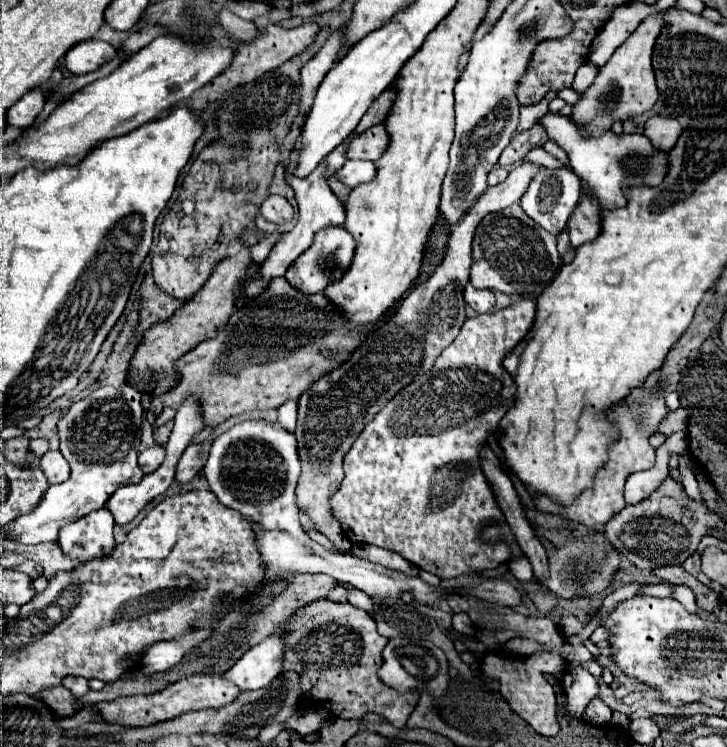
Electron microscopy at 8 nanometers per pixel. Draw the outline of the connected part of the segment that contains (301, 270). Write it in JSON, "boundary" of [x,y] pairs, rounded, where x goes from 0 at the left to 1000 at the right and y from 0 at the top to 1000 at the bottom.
{"boundary":[[[450,303],[433,313],[431,327],[409,345],[409,351],[403,351],[403,356],[398,356],[392,372],[398,375],[400,383],[406,383],[420,394],[444,391],[453,380],[466,378],[472,372],[472,367],[480,361],[486,351],[486,340],[488,340],[488,319],[472,303]]]}

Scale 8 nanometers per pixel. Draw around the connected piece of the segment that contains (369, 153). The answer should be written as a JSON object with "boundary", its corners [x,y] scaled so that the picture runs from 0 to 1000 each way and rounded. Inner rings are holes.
{"boundary":[[[519,166],[502,174],[494,185],[488,185],[477,198],[477,212],[497,212],[497,214],[521,214],[532,201],[538,185],[527,166]]]}

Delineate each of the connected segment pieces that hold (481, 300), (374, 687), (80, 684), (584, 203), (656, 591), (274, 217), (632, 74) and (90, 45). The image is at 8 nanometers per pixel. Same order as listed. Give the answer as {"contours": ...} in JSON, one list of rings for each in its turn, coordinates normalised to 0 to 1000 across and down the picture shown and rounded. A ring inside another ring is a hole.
{"contours":[[[[648,380],[640,383],[640,402],[659,420],[675,418],[681,412],[681,394],[678,394],[678,388],[656,388]]],[[[450,801],[433,803],[409,817],[395,833],[392,851],[392,892],[414,902],[414,942],[428,937],[447,945],[464,961],[497,964],[505,953],[530,959],[541,972],[554,975],[574,945],[576,924],[546,926],[524,913],[519,897],[524,892],[524,873],[535,854],[519,846],[513,827],[480,806],[464,809]]],[[[95,905],[95,908],[89,908],[89,910],[87,910],[87,918],[95,921],[106,934],[117,932],[117,929],[125,924],[125,921],[122,921],[122,913],[120,913],[117,908],[109,908],[109,905]]],[[[805,257],[799,265],[799,273],[788,281],[780,308],[785,316],[785,329],[796,332],[799,327],[816,324],[827,313],[827,281],[821,278],[821,270],[816,270]]],[[[912,779],[912,782],[887,782],[876,795],[879,798],[909,798],[909,801],[915,801],[915,798],[923,798],[923,784],[917,779]]],[[[370,262],[359,270],[356,276],[356,284],[370,295],[370,297],[378,297],[378,300],[387,300],[387,297],[398,297],[403,292],[403,276],[398,273],[395,265],[389,262]]],[[[912,16],[890,21],[873,37],[873,43],[843,70],[838,83],[832,88],[827,88],[818,110],[805,120],[799,134],[791,139],[788,153],[785,153],[785,158],[791,163],[802,166],[816,179],[824,179],[829,174],[838,174],[843,161],[857,163],[857,161],[884,153],[901,142],[906,123],[901,115],[898,91],[895,91],[895,67],[909,43],[909,35],[915,35]]],[[[117,54],[89,72],[89,91],[100,99],[120,99],[147,86],[161,67],[142,54]]]]}

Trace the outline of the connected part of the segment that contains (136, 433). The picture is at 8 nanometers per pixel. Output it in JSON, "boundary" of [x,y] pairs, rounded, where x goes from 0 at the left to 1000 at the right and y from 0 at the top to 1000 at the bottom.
{"boundary":[[[172,514],[166,519],[136,519],[120,533],[100,538],[95,552],[81,565],[84,608],[98,608],[98,637],[89,648],[73,648],[59,661],[56,672],[48,677],[45,688],[29,688],[15,701],[10,712],[18,720],[12,726],[51,730],[56,726],[78,723],[84,704],[103,699],[106,693],[136,683],[153,667],[153,661],[172,648],[188,648],[197,632],[188,621],[191,584],[194,584],[194,525]]]}

